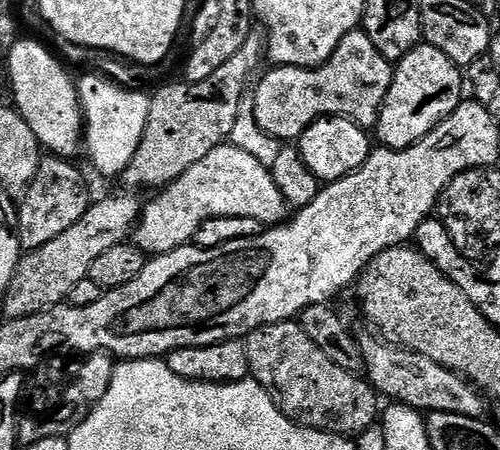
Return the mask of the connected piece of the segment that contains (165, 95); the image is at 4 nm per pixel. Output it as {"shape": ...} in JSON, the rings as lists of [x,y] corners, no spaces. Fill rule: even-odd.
{"shape":[[[253,37],[241,45],[241,53],[237,57],[225,61],[213,77],[205,77],[205,81],[189,83],[171,83],[163,87],[159,92],[151,95],[151,108],[149,109],[149,121],[145,125],[145,133],[141,145],[137,145],[137,153],[133,155],[133,161],[123,170],[121,176],[122,186],[127,189],[139,189],[135,187],[155,187],[162,189],[173,180],[179,179],[185,169],[193,169],[197,161],[209,157],[213,149],[224,146],[227,139],[235,131],[235,122],[239,119],[239,106],[243,103],[243,90],[247,87],[247,75],[251,75],[259,67],[259,62],[265,59],[265,43],[262,38]]]}

